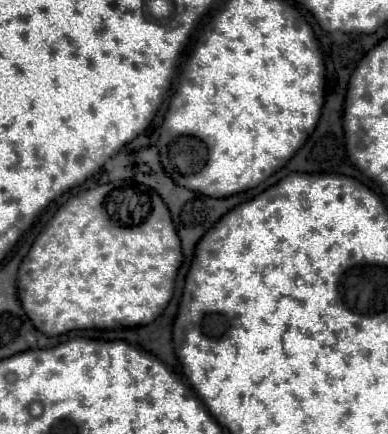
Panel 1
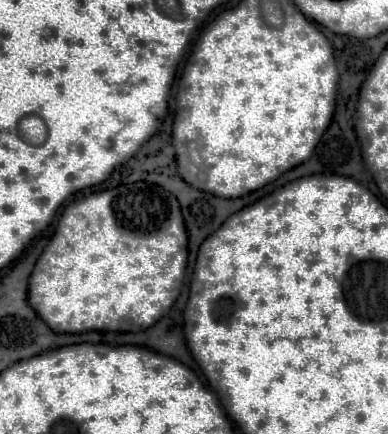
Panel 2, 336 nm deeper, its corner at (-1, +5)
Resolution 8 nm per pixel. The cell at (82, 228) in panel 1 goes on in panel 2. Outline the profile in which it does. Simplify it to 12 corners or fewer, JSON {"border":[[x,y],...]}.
{"border":[[172,193],[64,209],[28,301],[58,333],[148,329],[178,299]]}

